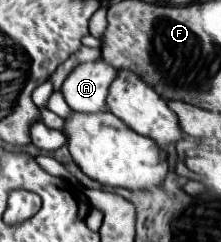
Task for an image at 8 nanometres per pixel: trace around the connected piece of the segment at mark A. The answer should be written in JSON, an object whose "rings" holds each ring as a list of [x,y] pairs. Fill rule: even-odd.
{"rings":[[[95,60],[77,66],[61,86],[65,102],[77,112],[105,112],[109,84],[115,78],[115,70],[105,60]]]}

